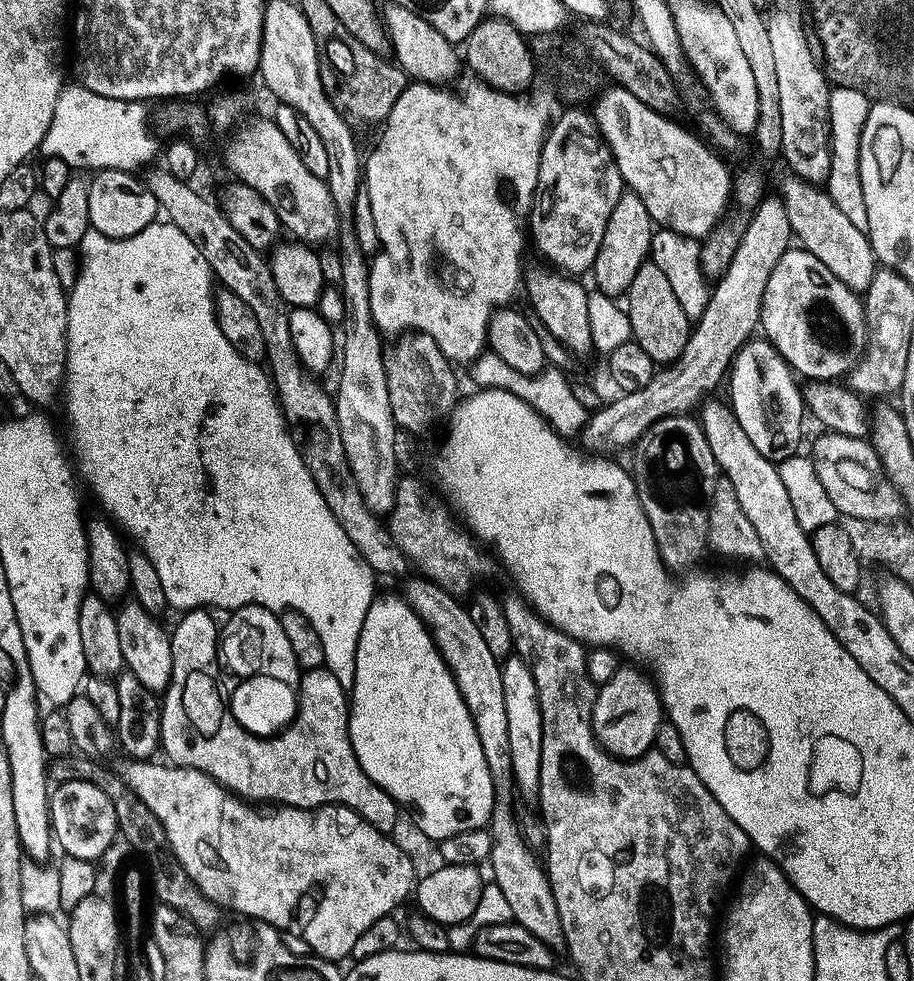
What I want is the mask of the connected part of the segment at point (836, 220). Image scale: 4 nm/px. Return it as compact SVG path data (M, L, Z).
M794 174L788 176L782 184L780 196L785 204L795 239L798 242L800 240L801 247L818 258L852 292L859 296L866 294L878 271L878 261L867 233L847 220L846 214L838 209L827 191Z

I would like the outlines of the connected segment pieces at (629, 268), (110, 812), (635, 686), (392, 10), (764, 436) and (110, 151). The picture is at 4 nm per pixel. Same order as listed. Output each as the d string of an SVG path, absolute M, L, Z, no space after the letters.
M631 190L625 191L610 215L605 237L598 250L594 275L596 274L596 288L600 294L621 298L620 296L626 295L627 292L629 295L635 289L638 270L642 270L642 266L649 263L653 235L654 223L642 198Z
M81 780L59 785L51 793L51 798L52 830L55 843L59 847L61 844L69 857L99 862L118 835L116 811L110 798L106 798L106 794L98 790L98 786Z
M621 666L613 680L597 691L592 729L596 741L609 756L617 760L641 760L655 749L658 730L666 723L666 713L657 681L639 667L628 667L632 668Z
M392 2L388 9L383 9L382 19L391 51L396 51L395 63L404 71L405 76L416 82L444 86L449 83L447 80L452 80L459 74L460 68L462 72L461 57L460 60L456 57L457 45L442 38L442 34L438 34L438 30L434 30L426 18L406 10L406 6L398 2Z
M756 338L740 352L738 363L731 373L732 400L730 407L738 418L746 438L758 446L762 454L773 464L786 463L801 451L800 443L804 440L804 416L806 405L801 385L796 385L797 377L792 368L774 345L764 338Z
M79 86L65 87L64 93L58 98L58 106L54 110L54 122L50 122L50 130L44 135L42 152L47 159L61 159L72 170L78 168L93 168L93 173L102 172L131 172L136 168L151 165L156 156L156 140L148 129L150 124L149 105L144 102L130 100L115 100L102 98L102 94L94 94Z

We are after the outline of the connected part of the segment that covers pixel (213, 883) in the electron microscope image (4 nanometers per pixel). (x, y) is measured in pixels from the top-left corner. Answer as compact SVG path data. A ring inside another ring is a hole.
M121 759L117 764L114 764L116 775L122 777L126 782L126 786L130 786L130 790L134 790L134 794L138 794L138 798L142 798L142 802L146 802L146 806L150 806L150 810L154 810L158 822L162 822L162 826L166 830L166 838L170 838L170 846L174 850L178 862L184 867L186 874L190 874L190 878L198 886L198 890L202 890L205 898L212 900L222 910L228 911L229 908L232 912L241 912L242 915L249 916L252 922L268 924L279 930L281 934L287 934L289 937L291 937L290 935L301 936L304 939L305 946L308 947L305 949L311 950L321 960L331 960L333 962L348 960L362 934L366 934L380 919L386 919L398 913L396 911L407 900L410 900L410 897L415 893L418 883L415 862L392 841L393 837L391 835L370 826L370 822L366 822L354 810L341 808L334 804L328 804L324 808L315 810L286 808L283 806L277 807L275 810L261 810L259 807L241 800L240 797L222 787L218 781L211 780L209 776L198 770L177 768L169 766L167 763L164 763L164 765L146 760Z

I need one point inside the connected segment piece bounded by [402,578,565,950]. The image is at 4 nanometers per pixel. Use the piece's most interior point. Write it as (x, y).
(524, 882)

